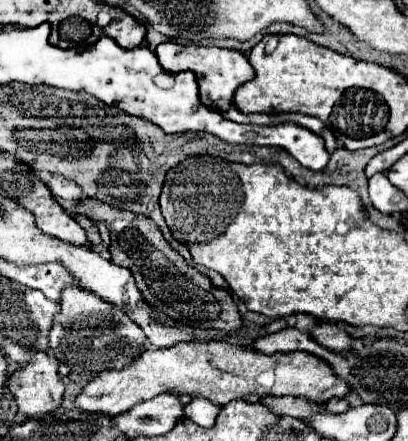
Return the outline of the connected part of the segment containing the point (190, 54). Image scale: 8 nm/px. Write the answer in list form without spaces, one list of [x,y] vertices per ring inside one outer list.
[[[165,42],[165,44],[159,44],[157,50],[155,50],[157,58],[159,58],[159,64],[163,66],[163,70],[167,72],[185,72],[185,70],[191,70],[195,76],[197,76],[197,84],[199,84],[199,98],[201,102],[207,106],[207,108],[213,108],[217,110],[219,114],[223,114],[227,120],[233,120],[233,122],[241,122],[241,124],[281,124],[281,122],[295,122],[295,124],[303,124],[303,126],[309,126],[315,134],[323,136],[325,140],[325,146],[327,146],[327,152],[331,154],[335,148],[337,148],[337,140],[335,136],[331,134],[331,130],[327,126],[323,126],[323,122],[319,122],[317,118],[313,116],[305,116],[305,114],[241,114],[235,104],[233,104],[233,94],[235,90],[249,82],[253,76],[255,76],[255,70],[251,68],[249,60],[245,58],[245,54],[237,52],[237,50],[225,50],[225,48],[203,48],[203,46],[181,46],[181,44],[175,44],[175,42]]]

